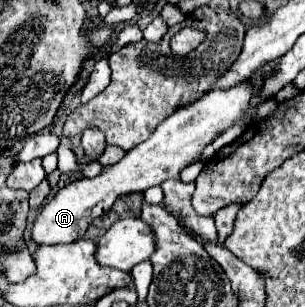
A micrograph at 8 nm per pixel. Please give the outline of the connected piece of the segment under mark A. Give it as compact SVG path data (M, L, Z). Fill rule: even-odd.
M245 79L243 83L235 83L235 87L229 87L227 91L215 91L215 89L209 91L199 101L177 109L175 115L169 115L147 141L127 151L127 155L119 163L105 167L101 175L93 179L83 177L59 189L37 215L31 231L33 241L43 245L73 243L85 235L93 219L101 217L105 211L111 209L113 201L119 195L133 191L143 193L147 187L159 185L165 179L179 177L179 173L185 167L199 161L203 147L207 147L207 143L215 139L215 135L221 135L223 131L227 131L227 127L231 127L231 123L237 123L239 119L247 117L247 107L253 99L253 91L255 85L249 79Z

